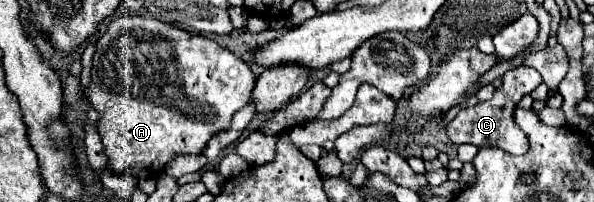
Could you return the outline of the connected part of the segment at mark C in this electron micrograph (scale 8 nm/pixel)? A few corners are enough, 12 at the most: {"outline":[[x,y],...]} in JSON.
{"outline":[[527,66],[503,74],[487,102],[463,108],[449,124],[455,146],[527,154],[515,124],[519,100],[541,84]]}

